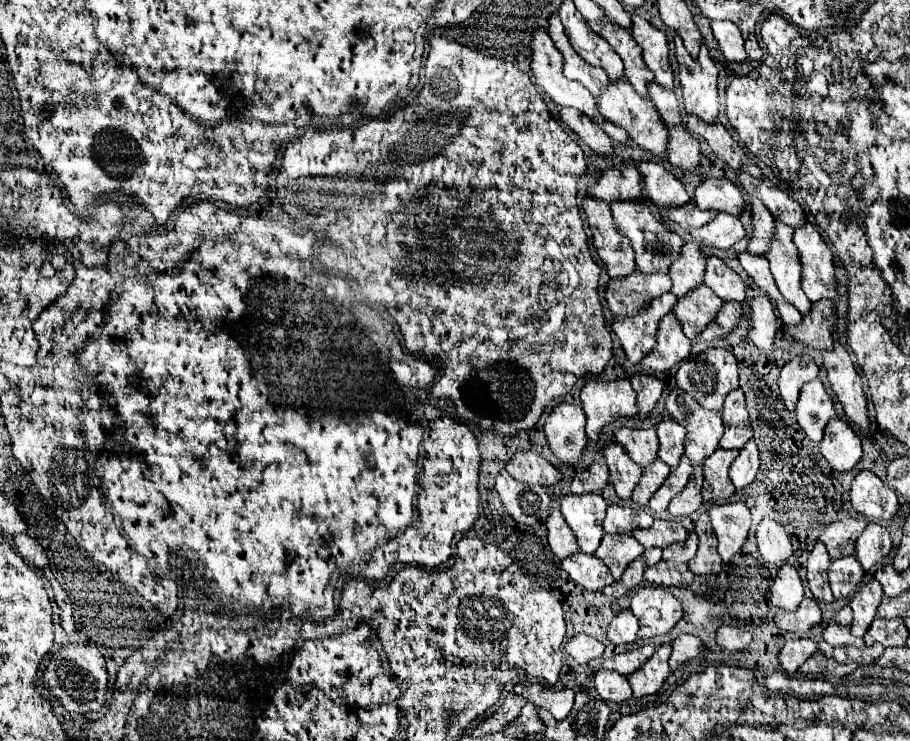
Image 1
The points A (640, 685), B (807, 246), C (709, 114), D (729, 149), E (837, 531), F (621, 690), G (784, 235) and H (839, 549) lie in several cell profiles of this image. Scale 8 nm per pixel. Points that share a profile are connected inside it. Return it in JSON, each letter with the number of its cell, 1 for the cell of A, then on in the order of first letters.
{"A":1,"B":2,"C":3,"D":4,"E":5,"F":6,"G":7,"H":5}

